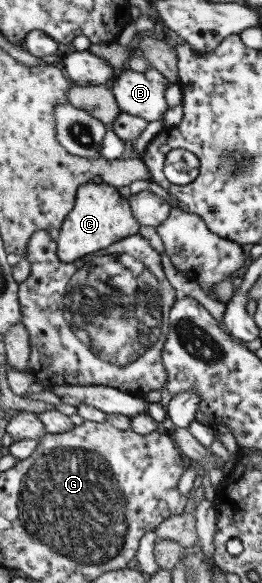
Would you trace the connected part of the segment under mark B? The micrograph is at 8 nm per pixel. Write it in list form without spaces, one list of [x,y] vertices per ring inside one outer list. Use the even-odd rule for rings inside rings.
[[[125,67],[109,84],[119,110],[141,117],[145,122],[160,121],[167,111],[163,98],[169,81],[155,69],[135,72]]]

